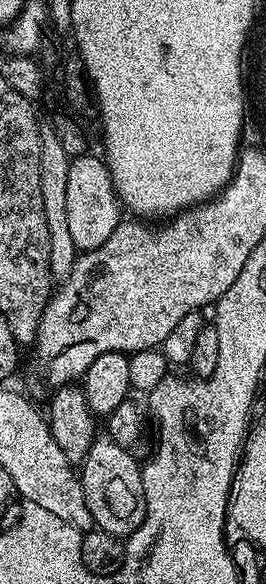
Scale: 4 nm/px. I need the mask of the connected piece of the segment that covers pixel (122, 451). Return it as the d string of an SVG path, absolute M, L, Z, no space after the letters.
M108 434L93 437L91 450L87 450L79 465L83 495L94 525L107 534L127 538L145 517L145 495L141 481L141 464L128 448L119 446Z

